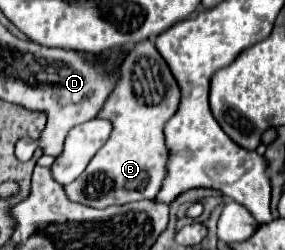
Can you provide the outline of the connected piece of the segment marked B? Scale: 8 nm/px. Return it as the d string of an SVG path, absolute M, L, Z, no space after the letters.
M152 40L134 46L122 66L122 80L106 100L100 116L112 122L114 130L108 142L96 152L88 168L78 180L64 186L70 200L106 208L112 204L128 204L144 198L154 198L166 178L168 148L164 126L174 116L180 104L180 88L170 68L162 60Z

